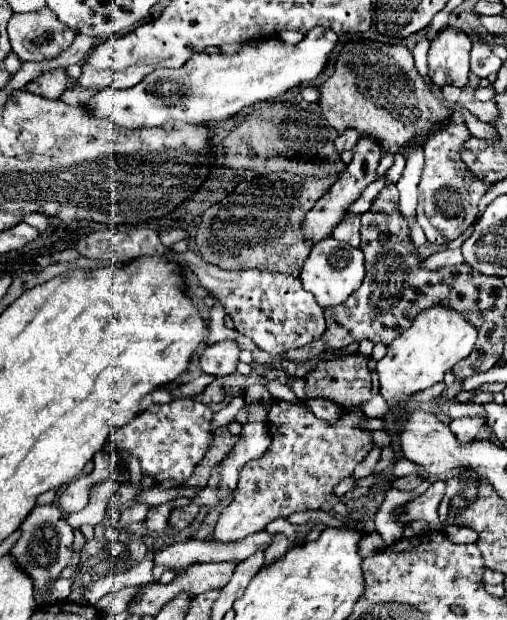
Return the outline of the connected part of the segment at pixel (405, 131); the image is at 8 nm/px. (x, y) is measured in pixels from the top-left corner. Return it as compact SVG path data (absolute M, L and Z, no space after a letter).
M373 40L363 42L345 42L333 74L319 86L319 106L321 114L327 118L327 122L337 130L343 132L345 128L355 128L361 136L373 136L381 142L383 154L385 152L403 152L407 146L411 146L417 136L427 136L429 130L437 128L453 110L445 108L425 86L421 80L413 56L407 46L403 44L383 44Z

